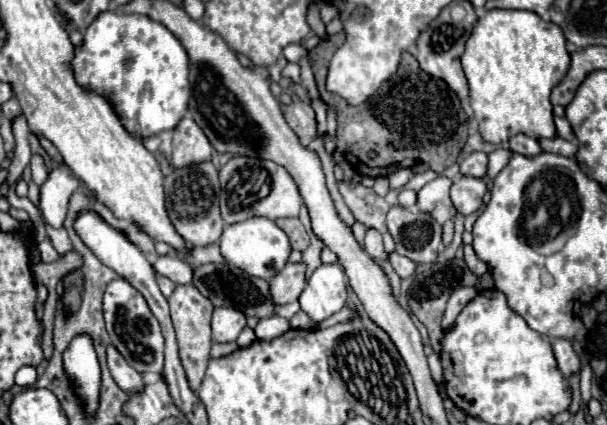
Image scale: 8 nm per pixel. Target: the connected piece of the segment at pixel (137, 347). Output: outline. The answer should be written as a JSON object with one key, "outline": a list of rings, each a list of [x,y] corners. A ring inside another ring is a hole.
{"outline":[[[113,280],[103,294],[103,316],[107,324],[107,332],[111,336],[111,344],[123,354],[123,358],[137,372],[161,372],[163,370],[163,348],[165,340],[161,334],[161,326],[157,318],[151,314],[149,306],[141,292],[137,292],[127,280]]]}

